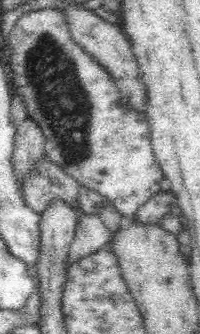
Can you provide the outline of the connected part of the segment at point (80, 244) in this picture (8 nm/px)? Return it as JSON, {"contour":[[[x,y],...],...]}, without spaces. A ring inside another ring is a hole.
{"contour":[[[80,215],[68,256],[70,263],[78,262],[90,254],[100,252],[100,249],[107,248],[108,240],[108,229],[99,215]]]}

